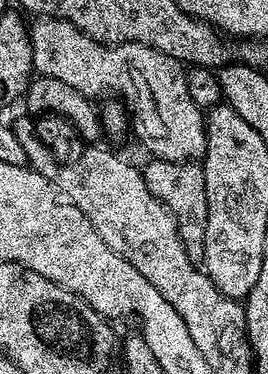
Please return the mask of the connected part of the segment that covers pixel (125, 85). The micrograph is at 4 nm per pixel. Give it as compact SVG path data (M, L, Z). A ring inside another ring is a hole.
M39 17L36 18L34 22L35 24L32 22L29 27L31 32L31 65L40 76L56 79L57 81L65 81L67 85L73 85L73 89L77 89L81 94L88 97L103 95L106 91L111 94L108 96L118 97L123 106L129 109L130 126L133 128L133 131L135 127L135 135L139 138L140 145L148 151L148 156L156 159L164 159L165 161L181 161L182 163L202 160L203 154L207 152L207 124L205 122L205 111L204 108L197 106L193 101L191 89L187 83L188 72L185 70L184 64L173 57L169 57L165 53L161 53L157 49L153 49L149 45L141 45L140 43L102 43L86 35L81 29L77 29L69 21L65 21L64 19Z

